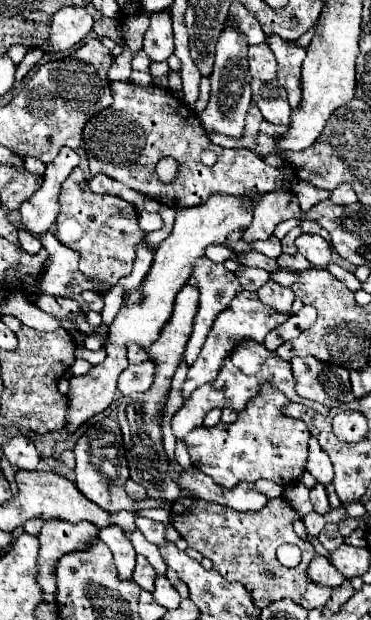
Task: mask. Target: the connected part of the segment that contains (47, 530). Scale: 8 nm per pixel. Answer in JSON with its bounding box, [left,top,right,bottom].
[38,520,98,602]

